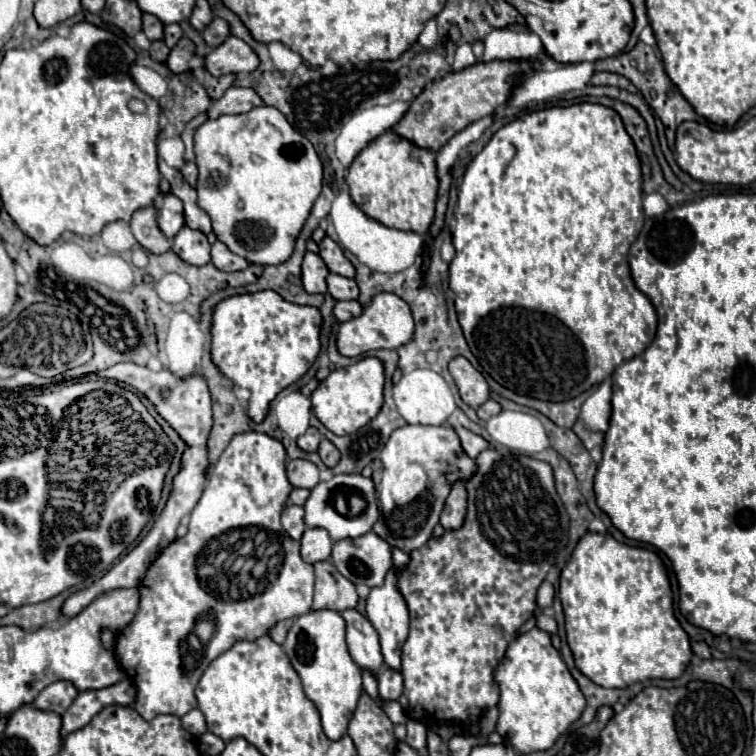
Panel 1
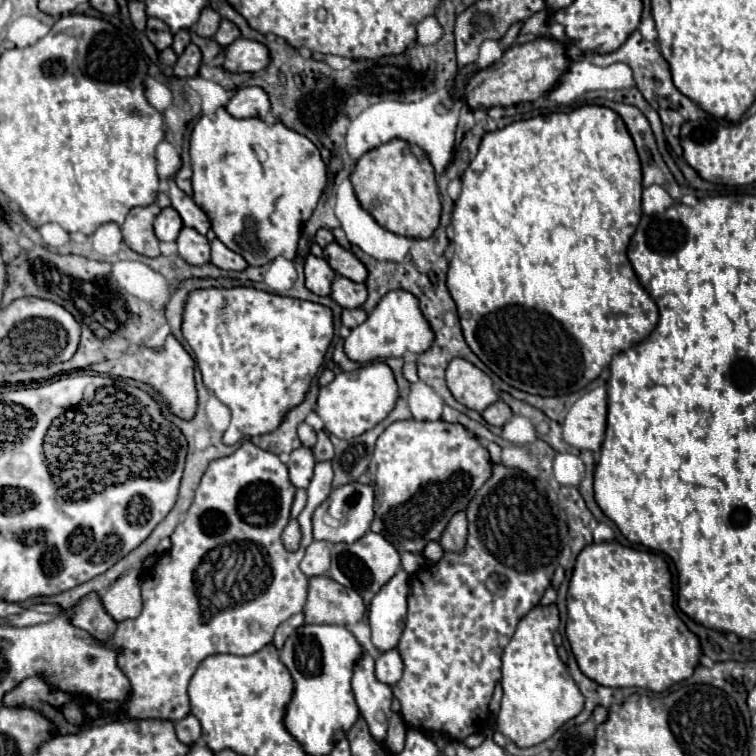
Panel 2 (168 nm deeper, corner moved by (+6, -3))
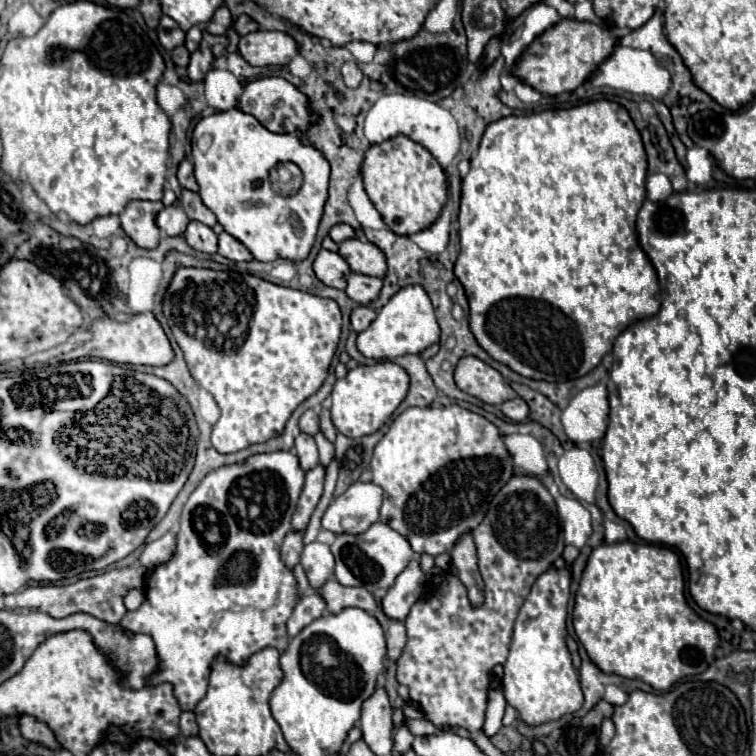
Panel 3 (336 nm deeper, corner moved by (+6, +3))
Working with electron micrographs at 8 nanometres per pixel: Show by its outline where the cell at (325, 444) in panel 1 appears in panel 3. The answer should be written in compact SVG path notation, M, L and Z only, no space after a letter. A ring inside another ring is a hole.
M323 408L323 410L321 410L321 414L319 414L319 418L321 418L321 432L327 436L327 440L335 442L335 436L337 436L337 428L335 428L335 426L333 426L333 422L331 422L331 414L329 414L329 408Z

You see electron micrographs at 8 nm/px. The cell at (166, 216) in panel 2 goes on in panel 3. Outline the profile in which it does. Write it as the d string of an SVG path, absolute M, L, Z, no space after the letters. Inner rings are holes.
M175 200L171 206L165 206L157 216L157 226L167 236L183 234L187 230L187 224L189 224L189 218L179 200Z

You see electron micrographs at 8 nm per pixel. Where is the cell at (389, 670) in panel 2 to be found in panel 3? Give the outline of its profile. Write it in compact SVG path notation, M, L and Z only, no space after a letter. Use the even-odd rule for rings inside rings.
M391 620L389 630L385 632L385 638L387 638L387 656L389 656L389 660L397 660L399 654L403 652L403 646L407 644L405 624L401 620Z

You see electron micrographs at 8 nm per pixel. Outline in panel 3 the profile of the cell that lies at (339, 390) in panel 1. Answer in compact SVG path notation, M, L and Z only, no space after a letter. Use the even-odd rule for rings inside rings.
M375 362L373 366L357 366L347 372L345 378L337 380L331 392L331 418L335 428L349 436L361 438L377 432L405 400L409 390L409 374L395 362Z

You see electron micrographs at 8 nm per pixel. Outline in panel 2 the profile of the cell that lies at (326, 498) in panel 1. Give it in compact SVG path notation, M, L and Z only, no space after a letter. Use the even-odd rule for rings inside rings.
M351 482L339 488L333 488L327 500L313 512L313 536L323 542L345 542L351 544L359 540L371 526L373 520L373 488L369 484Z

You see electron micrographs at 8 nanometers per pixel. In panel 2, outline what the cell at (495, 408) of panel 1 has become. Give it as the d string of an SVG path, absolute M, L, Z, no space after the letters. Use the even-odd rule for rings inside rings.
M493 402L491 406L487 406L483 412L481 412L481 416L485 418L485 422L487 424L491 424L491 426L499 426L499 424L503 424L503 420L507 420L507 416L511 416L511 410L509 410L509 406L505 404L505 402Z

